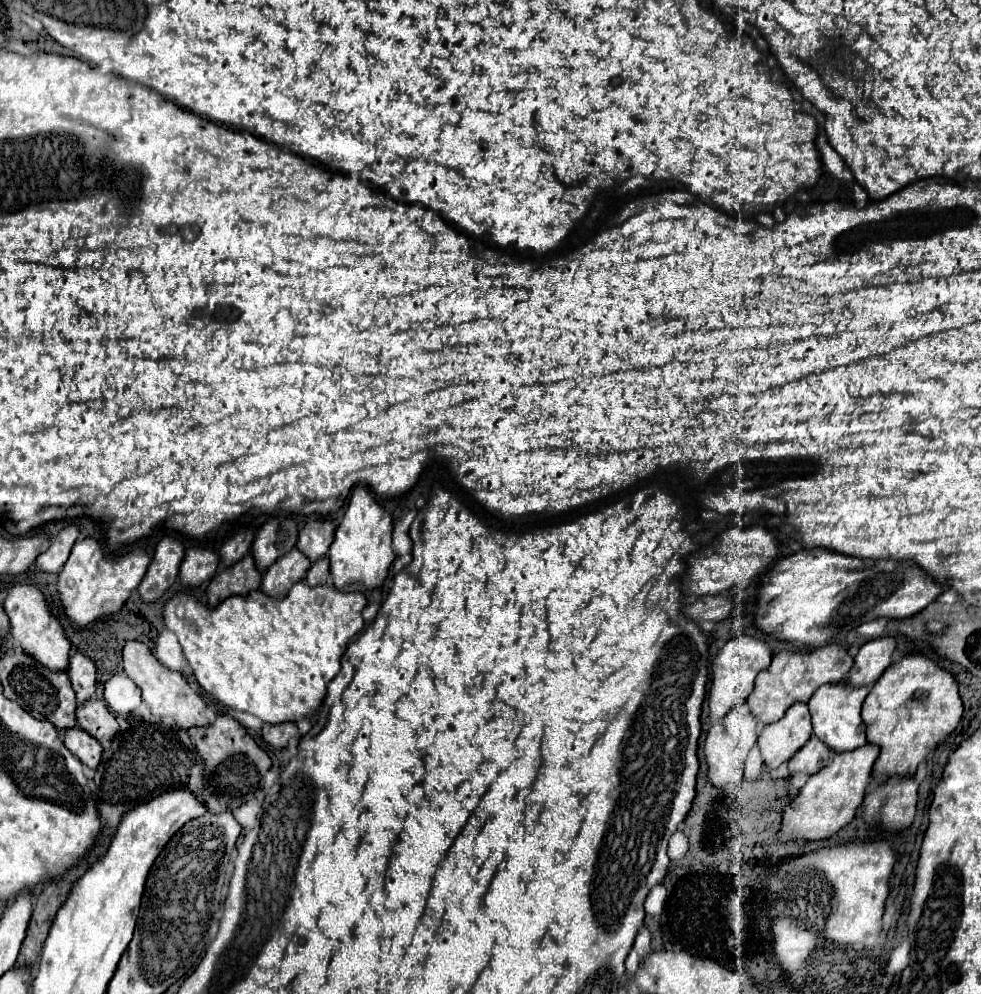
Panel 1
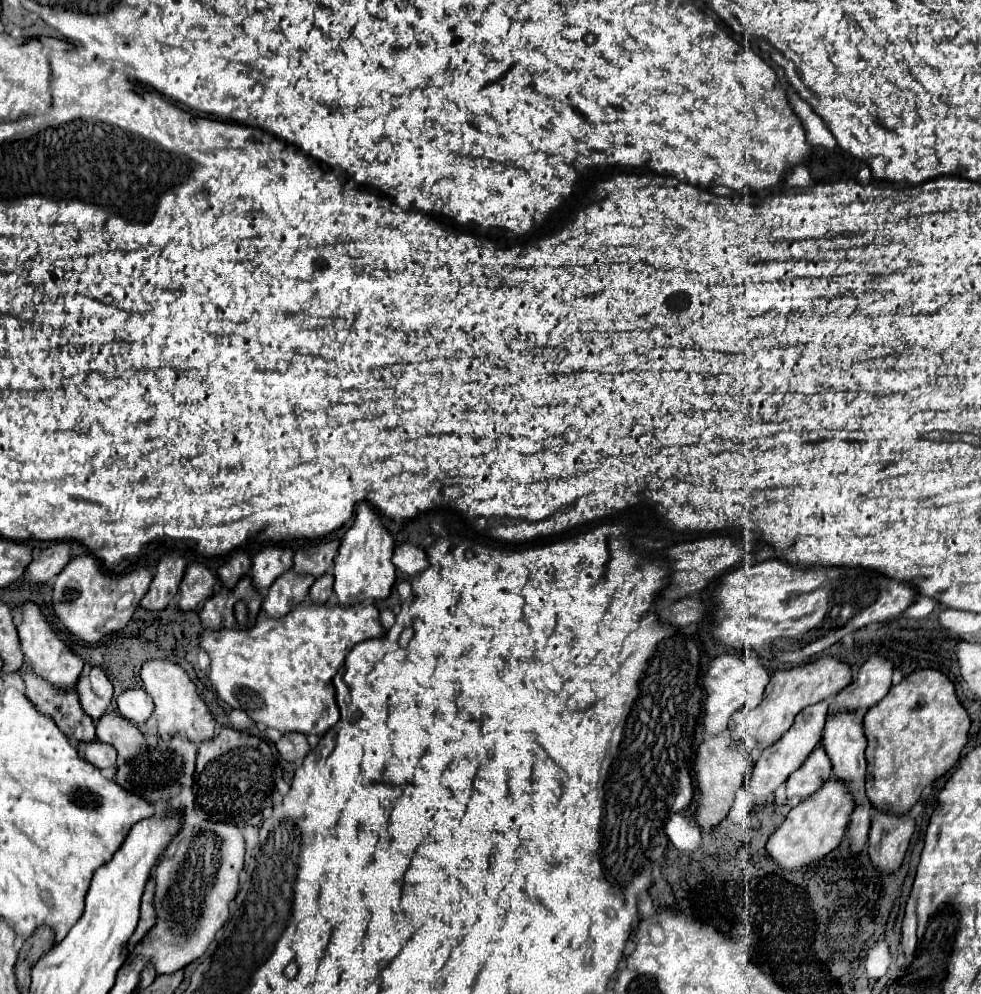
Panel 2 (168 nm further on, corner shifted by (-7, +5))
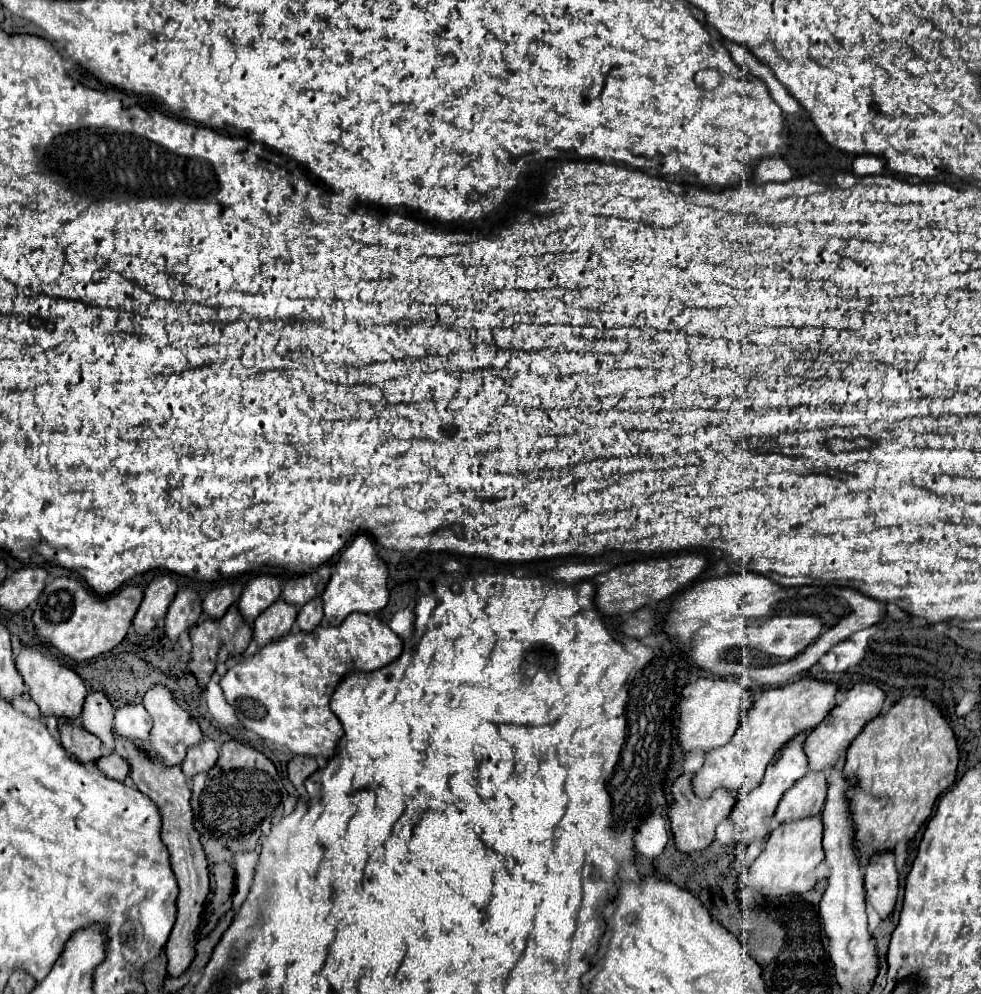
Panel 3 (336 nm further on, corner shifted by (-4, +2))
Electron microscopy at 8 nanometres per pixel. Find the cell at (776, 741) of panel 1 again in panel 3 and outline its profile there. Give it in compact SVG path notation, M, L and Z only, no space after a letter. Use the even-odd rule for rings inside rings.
M799 734L795 736L791 742L787 742L779 756L775 758L773 764L769 764L767 772L765 772L765 778L761 782L761 786L757 786L755 790L750 792L739 792L736 797L736 803L733 808L733 814L731 814L731 820L733 820L733 826L735 826L735 832L733 832L733 844L743 844L743 846L749 846L753 840L763 840L765 836L769 836L769 824L767 824L767 818L771 818L777 810L777 804L779 800L783 798L783 794L799 780L807 774L809 766L805 764L805 752L803 752L803 742L805 742L805 736L807 734Z

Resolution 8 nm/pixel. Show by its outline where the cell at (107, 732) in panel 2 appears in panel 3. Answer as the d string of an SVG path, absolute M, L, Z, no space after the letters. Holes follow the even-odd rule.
M125 740L125 756L131 766L131 778L137 784L137 788L149 796L155 806L161 812L161 840L167 846L171 854L171 866L179 882L179 900L177 900L177 922L173 926L173 932L169 936L169 942L165 946L167 958L169 958L169 976L177 978L181 976L189 964L195 958L195 940L197 940L197 928L201 924L201 916L205 912L205 902L209 894L209 870L207 870L207 858L199 842L199 834L193 832L193 810L191 810L191 790L185 774L179 766L165 768L159 760L151 760L143 750L135 748L129 740Z

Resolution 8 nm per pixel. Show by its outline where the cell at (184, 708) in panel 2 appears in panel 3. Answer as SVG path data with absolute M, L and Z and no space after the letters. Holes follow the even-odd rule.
M153 686L145 698L143 698L143 706L147 708L147 712L153 718L153 728L151 728L151 746L157 754L157 758L163 762L163 766L179 766L185 758L185 752L195 746L197 742L203 740L203 734L199 730L199 724L183 710L177 706L177 702L173 700L171 692L165 686Z

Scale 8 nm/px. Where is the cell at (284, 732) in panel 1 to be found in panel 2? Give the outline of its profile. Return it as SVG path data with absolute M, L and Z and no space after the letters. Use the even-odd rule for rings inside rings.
M284 733L274 745L276 745L278 753L290 763L300 763L310 751L306 735L302 735L302 733Z

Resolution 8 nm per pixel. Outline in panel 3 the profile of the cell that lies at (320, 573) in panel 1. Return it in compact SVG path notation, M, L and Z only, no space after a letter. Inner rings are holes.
M321 598L311 600L303 608L299 608L297 626L299 626L301 632L313 632L321 624L321 620L323 620L323 602L321 602Z

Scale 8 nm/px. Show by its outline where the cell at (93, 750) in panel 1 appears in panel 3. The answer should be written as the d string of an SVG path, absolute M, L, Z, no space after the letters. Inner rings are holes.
M109 754L109 756L103 756L99 762L97 762L97 768L107 776L107 778L113 778L117 782L125 782L125 778L129 776L129 764L125 758L121 758L119 754Z

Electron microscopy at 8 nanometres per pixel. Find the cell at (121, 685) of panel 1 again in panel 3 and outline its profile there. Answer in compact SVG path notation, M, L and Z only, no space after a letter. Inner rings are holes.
M137 704L137 706L123 706L115 710L115 734L133 742L143 742L149 738L151 732L151 716L149 712Z

